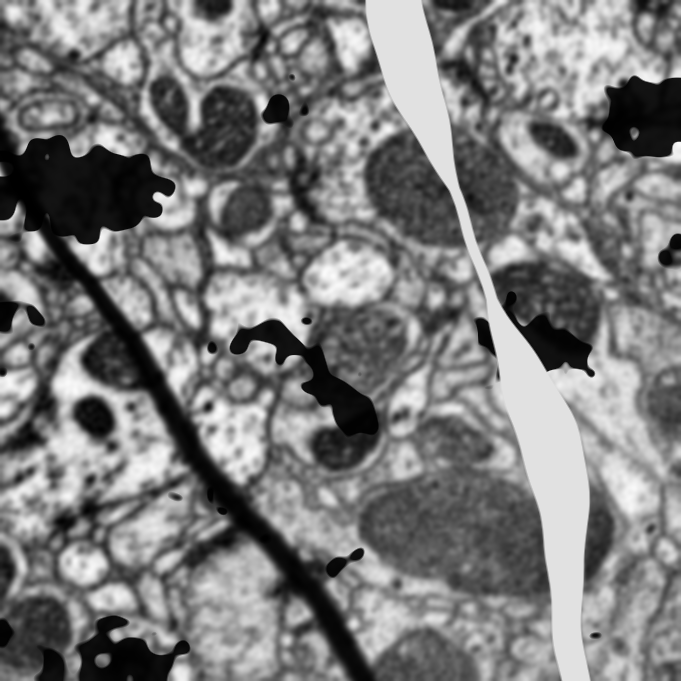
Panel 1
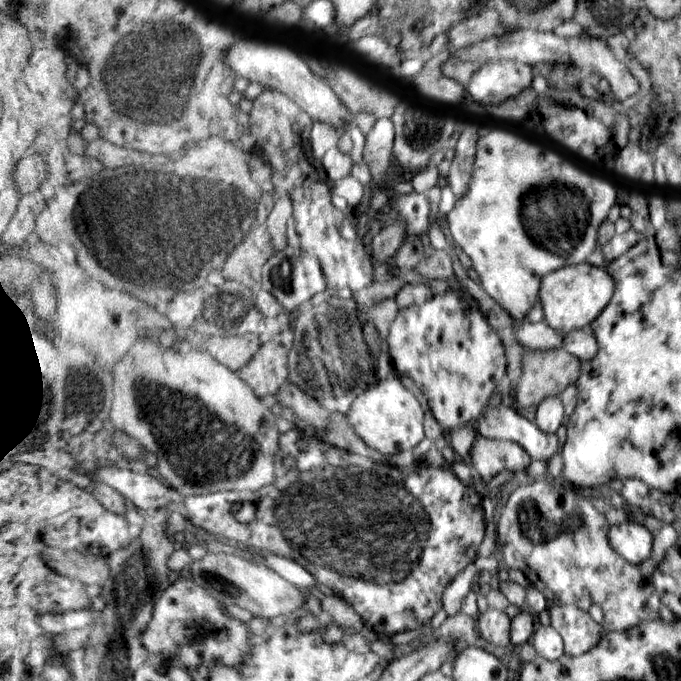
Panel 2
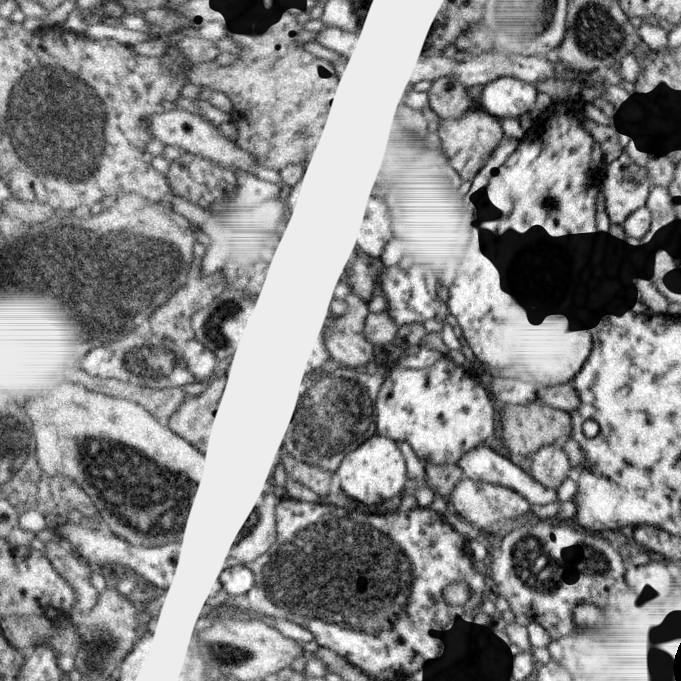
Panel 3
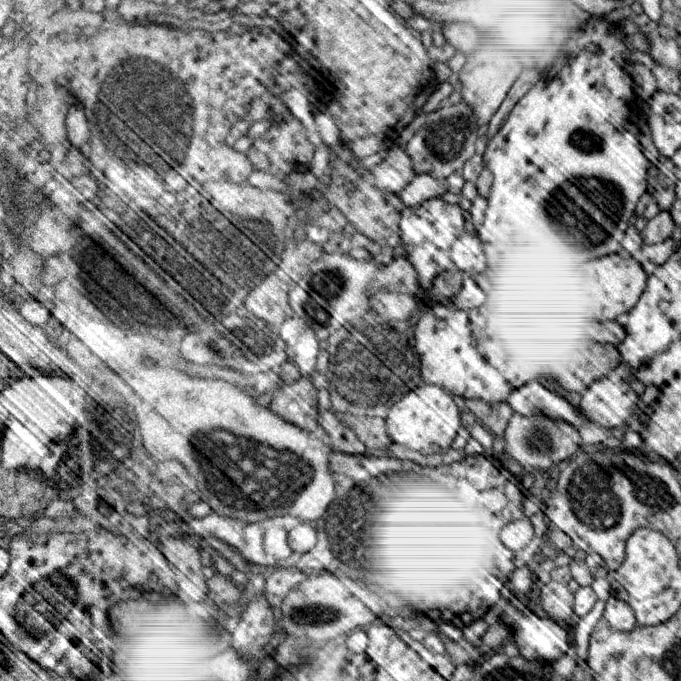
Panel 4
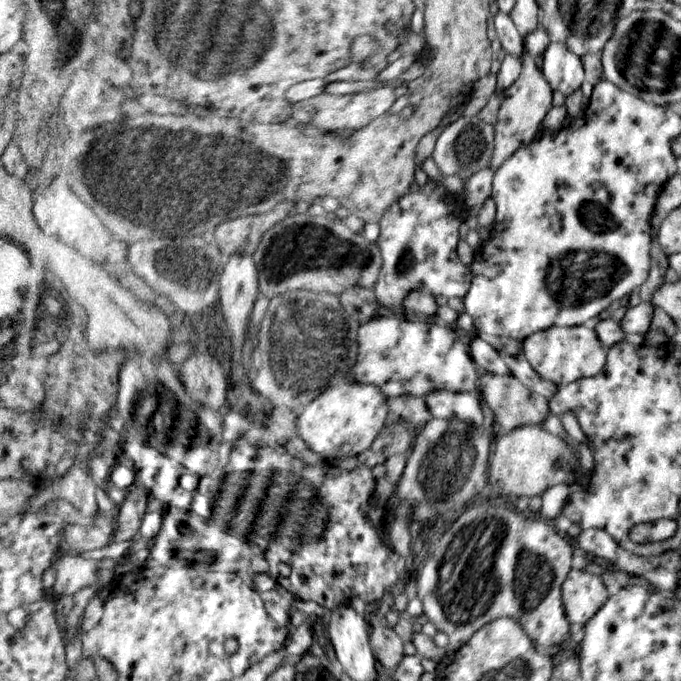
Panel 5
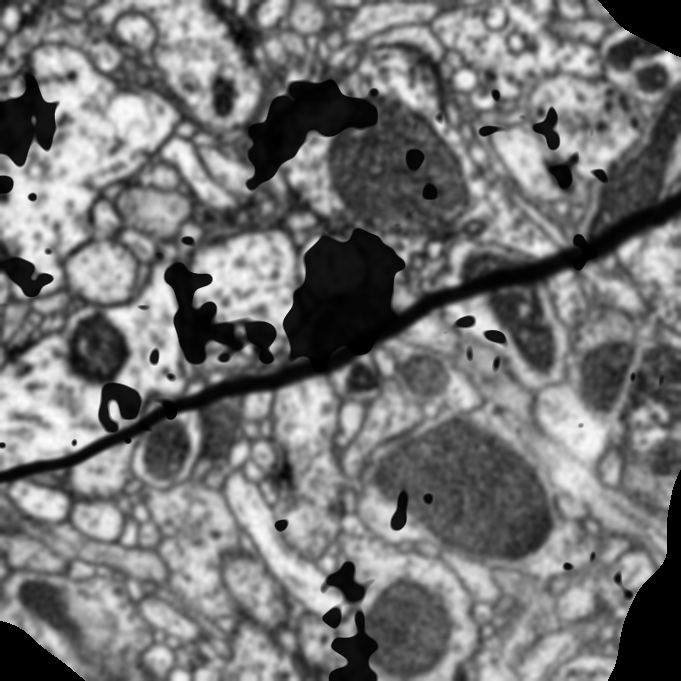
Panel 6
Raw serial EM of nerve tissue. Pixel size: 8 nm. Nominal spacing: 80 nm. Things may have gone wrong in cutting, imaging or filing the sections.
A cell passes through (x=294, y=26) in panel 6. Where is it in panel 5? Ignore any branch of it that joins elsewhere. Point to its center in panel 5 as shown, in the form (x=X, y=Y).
(x=389, y=649)

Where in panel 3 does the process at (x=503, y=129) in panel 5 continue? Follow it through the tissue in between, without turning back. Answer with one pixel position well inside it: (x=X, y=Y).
(x=470, y=143)

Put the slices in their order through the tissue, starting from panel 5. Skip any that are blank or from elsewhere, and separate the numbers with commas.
5, 1, 4, 3, 2, 6

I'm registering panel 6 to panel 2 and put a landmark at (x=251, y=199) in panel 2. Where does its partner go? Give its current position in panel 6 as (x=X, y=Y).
(x=363, y=471)

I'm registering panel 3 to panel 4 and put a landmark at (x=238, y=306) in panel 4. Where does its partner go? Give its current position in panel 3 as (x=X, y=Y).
(x=141, y=324)

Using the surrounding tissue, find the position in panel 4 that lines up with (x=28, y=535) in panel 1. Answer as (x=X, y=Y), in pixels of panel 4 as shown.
(x=575, y=24)

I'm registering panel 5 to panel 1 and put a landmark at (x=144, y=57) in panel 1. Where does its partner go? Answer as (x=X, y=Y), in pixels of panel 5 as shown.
(x=561, y=609)

